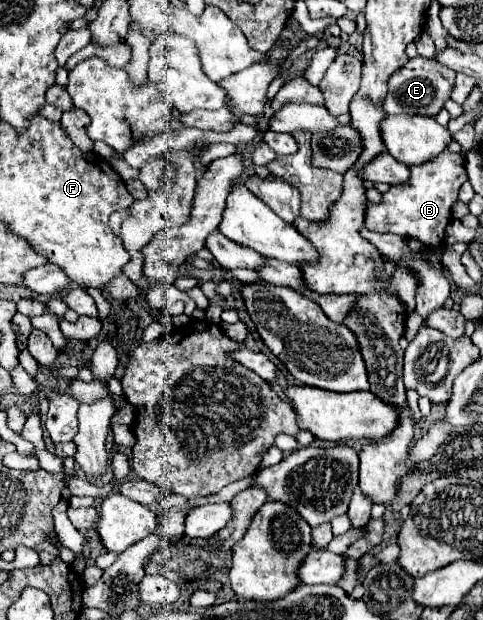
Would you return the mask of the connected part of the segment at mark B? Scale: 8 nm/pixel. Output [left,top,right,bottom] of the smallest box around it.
[365,152,467,246]

